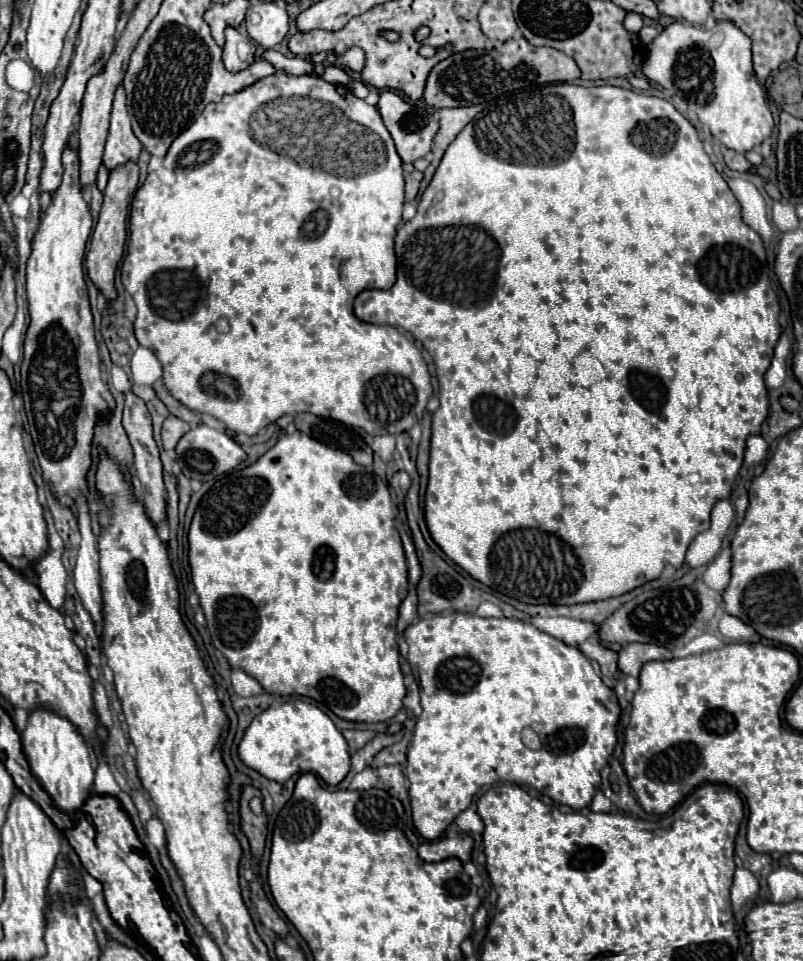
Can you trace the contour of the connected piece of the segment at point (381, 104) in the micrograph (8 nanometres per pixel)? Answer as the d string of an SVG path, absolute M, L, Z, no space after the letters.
M385 90L379 94L379 102L377 102L377 110L383 118L385 128L389 130L397 154L403 162L415 162L417 158L425 156L431 152L433 146L433 136L437 134L437 120L439 120L439 110L429 108L425 102L405 102L401 96L397 96L391 90Z

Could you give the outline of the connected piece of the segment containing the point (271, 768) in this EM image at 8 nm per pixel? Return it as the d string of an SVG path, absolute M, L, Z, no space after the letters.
M299 698L257 714L245 730L237 752L245 766L281 784L295 774L313 772L325 784L337 786L349 772L349 746L343 734L325 712Z

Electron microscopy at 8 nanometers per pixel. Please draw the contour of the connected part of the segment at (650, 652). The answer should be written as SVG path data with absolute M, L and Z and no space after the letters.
M627 644L621 652L619 652L619 670L629 674L629 676L639 676L639 670L645 662L651 660L671 660L673 654L671 650L663 648L663 646L655 646L655 644Z

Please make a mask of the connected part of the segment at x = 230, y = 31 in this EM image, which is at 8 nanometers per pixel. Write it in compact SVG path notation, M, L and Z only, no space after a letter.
M225 28L225 46L223 46L223 64L227 70L237 72L253 64L257 48L249 36L239 32L237 28Z

